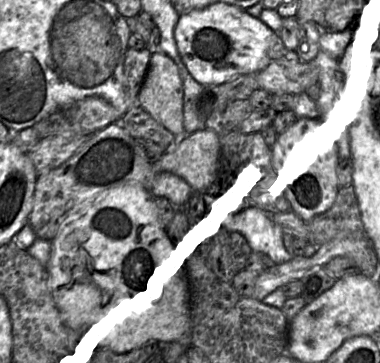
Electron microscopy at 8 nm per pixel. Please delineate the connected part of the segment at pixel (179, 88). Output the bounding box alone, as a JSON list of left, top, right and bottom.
[137,52,186,136]

